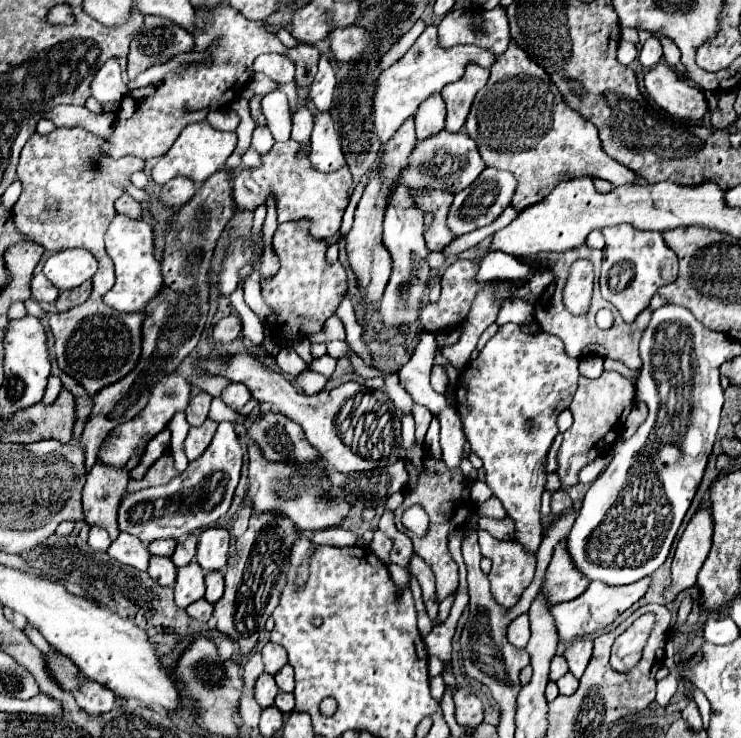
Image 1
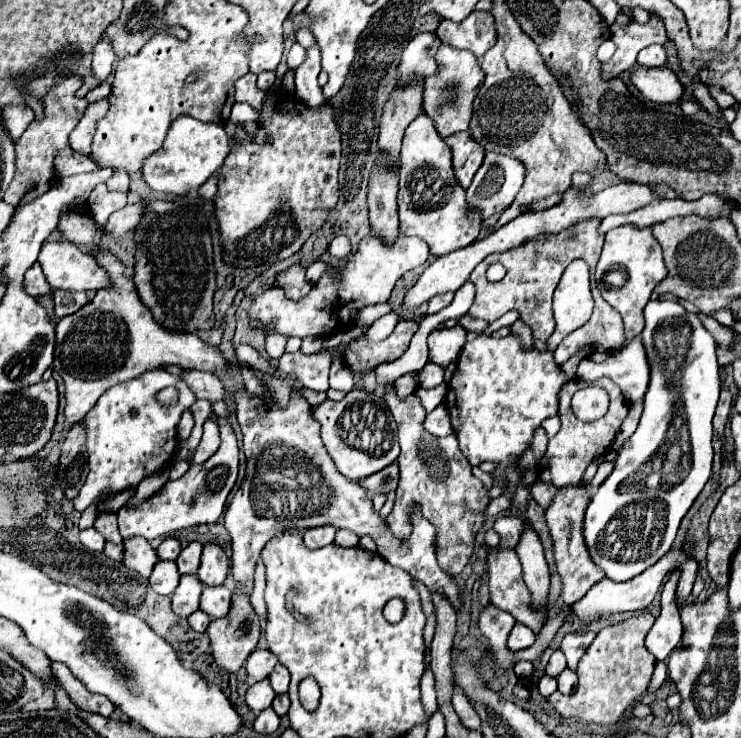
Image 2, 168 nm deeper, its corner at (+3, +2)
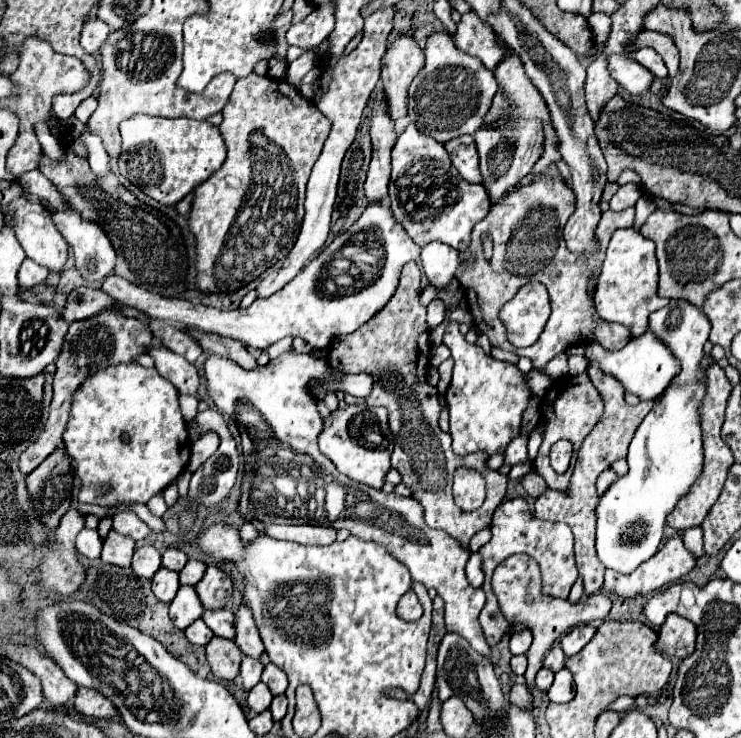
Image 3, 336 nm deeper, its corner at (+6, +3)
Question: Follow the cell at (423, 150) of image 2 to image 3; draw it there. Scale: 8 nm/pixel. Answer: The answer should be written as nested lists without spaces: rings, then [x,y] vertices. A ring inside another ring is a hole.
[[[408,125],[396,139],[388,191],[394,217],[420,247],[430,241],[442,241],[460,253],[466,251],[470,247],[474,225],[490,211],[484,187],[466,183],[458,171],[454,171],[446,147],[420,133],[416,125]]]

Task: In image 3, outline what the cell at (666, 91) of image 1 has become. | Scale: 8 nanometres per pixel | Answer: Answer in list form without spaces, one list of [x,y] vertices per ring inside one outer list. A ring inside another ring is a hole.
[[[612,55],[608,59],[608,69],[618,85],[622,85],[630,95],[644,95],[654,79],[654,75],[648,69],[642,69],[636,59],[624,55]]]

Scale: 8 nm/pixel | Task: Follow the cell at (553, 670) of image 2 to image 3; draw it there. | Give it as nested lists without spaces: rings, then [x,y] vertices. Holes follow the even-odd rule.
[[[558,645],[552,647],[552,649],[548,651],[548,655],[544,657],[544,667],[556,673],[556,671],[560,671],[564,665],[566,665],[566,655],[564,655],[564,651],[562,651]]]

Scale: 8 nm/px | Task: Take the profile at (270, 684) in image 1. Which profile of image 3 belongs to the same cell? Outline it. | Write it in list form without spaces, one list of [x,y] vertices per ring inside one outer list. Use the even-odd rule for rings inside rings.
[[[258,683],[256,687],[250,689],[250,693],[248,693],[248,707],[250,709],[260,713],[260,711],[266,711],[270,707],[270,703],[272,703],[272,693],[264,683]]]

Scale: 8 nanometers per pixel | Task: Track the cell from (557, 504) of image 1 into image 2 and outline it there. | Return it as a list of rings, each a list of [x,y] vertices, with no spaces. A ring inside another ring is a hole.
[[[535,482],[531,486],[531,496],[535,498],[535,502],[541,506],[541,508],[547,508],[555,496],[557,488],[553,484],[545,484],[545,482]]]

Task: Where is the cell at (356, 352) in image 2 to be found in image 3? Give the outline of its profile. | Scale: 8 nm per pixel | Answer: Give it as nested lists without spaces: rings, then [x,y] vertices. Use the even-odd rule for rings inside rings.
[[[410,261],[400,275],[400,283],[388,305],[358,331],[342,335],[330,349],[330,365],[346,373],[370,373],[376,379],[372,393],[366,397],[370,407],[386,407],[388,423],[394,437],[392,467],[402,475],[402,483],[410,487],[412,497],[422,505],[428,527],[438,527],[456,539],[462,549],[468,549],[470,539],[480,529],[488,527],[494,509],[502,503],[506,493],[506,475],[486,469],[486,453],[474,453],[460,457],[450,447],[450,435],[438,427],[438,403],[436,387],[426,383],[426,369],[430,363],[430,341],[426,325],[426,307],[418,303],[420,295],[420,269],[416,261]],[[458,467],[478,471],[486,479],[486,499],[476,511],[462,511],[452,499],[452,475]]]

